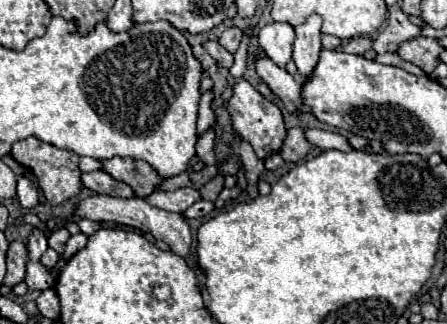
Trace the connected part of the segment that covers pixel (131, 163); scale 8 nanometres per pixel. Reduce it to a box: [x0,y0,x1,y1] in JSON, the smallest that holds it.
[100,157,166,197]

